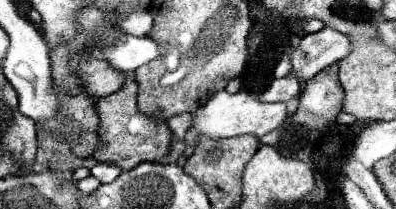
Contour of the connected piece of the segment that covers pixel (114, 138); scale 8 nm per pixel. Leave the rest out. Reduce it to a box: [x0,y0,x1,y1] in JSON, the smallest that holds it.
[93,75,169,169]

